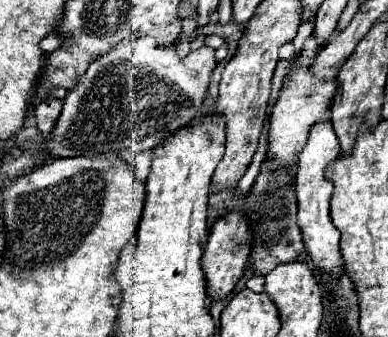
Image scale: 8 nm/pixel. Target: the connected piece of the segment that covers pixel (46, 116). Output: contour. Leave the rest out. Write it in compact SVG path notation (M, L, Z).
M45 99L41 101L37 107L35 107L35 121L37 121L37 129L43 133L43 135L49 135L55 121L57 121L57 115L61 113L61 105L63 101L61 99Z

